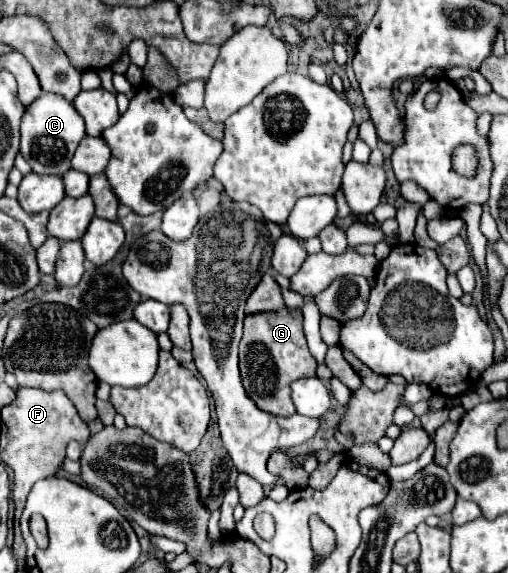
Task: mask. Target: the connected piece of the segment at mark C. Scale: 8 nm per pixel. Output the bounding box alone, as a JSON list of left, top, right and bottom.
[21,94,83,176]

